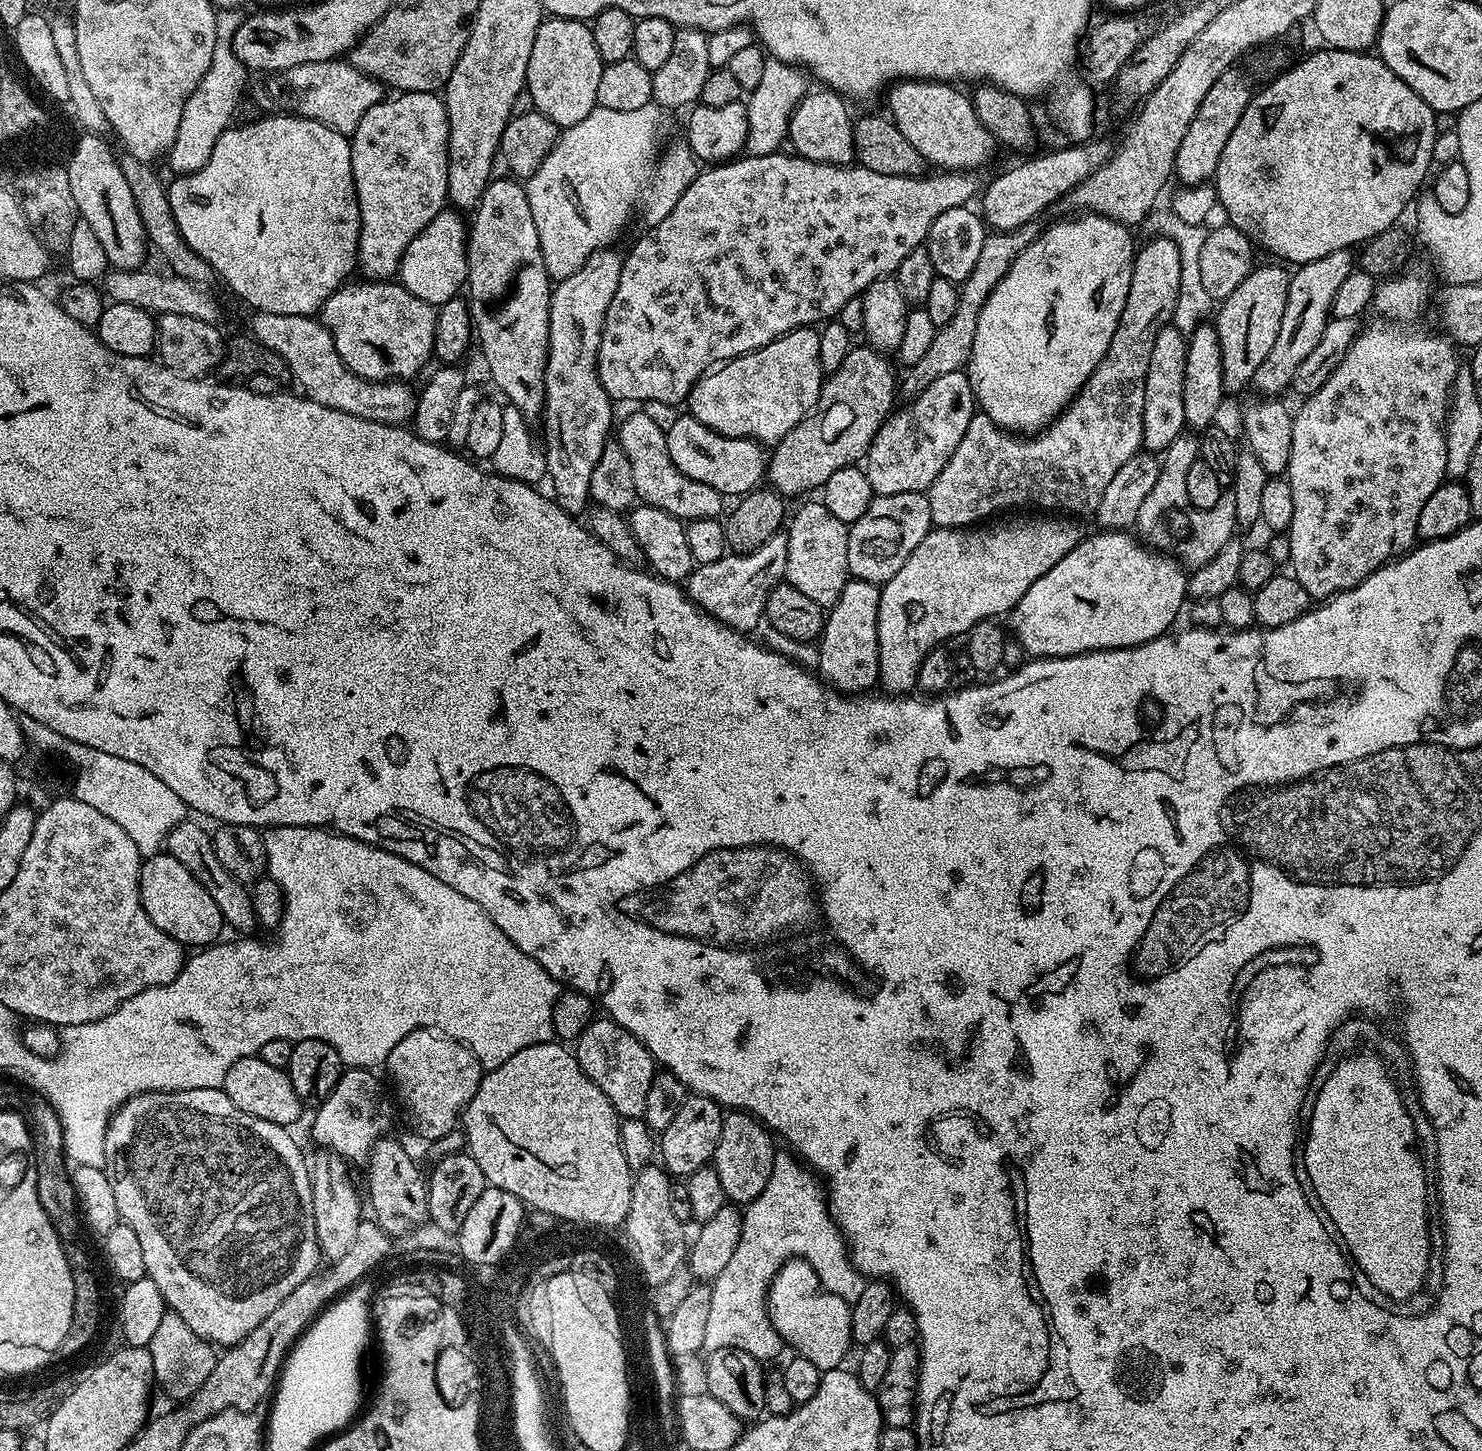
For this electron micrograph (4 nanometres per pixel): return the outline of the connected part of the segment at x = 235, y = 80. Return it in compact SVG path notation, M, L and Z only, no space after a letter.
M226 8L216 13L216 45L214 58L210 58L210 70L202 74L202 82L186 98L186 106L182 110L182 122L178 122L178 138L174 138L174 146L166 154L166 161L173 168L173 173L189 176L192 172L202 170L206 162L210 162L210 154L214 154L214 146L218 146L218 138L233 123L232 115L240 104L240 94L250 72L239 60L232 48L232 39L238 30L242 16L235 8Z

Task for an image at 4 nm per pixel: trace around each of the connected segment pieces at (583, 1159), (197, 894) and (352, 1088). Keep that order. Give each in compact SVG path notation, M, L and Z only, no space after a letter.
M549 1042L546 1044L535 1044L526 1046L526 1050L518 1050L514 1058L506 1058L502 1066L485 1071L481 1078L477 1092L470 1098L467 1107L462 1112L462 1132L466 1137L466 1151L468 1155L482 1166L482 1174L488 1179L493 1188L501 1188L510 1194L514 1194L529 1209L546 1214L556 1215L562 1220L573 1220L583 1226L593 1224L596 1228L619 1229L624 1223L626 1214L630 1210L630 1194L632 1193L632 1181L634 1179L633 1169L626 1162L626 1154L622 1154L622 1142L620 1141L621 1116L614 1110L610 1098L586 1078L582 1066L578 1066L575 1055L564 1048L560 1042Z
M157 854L141 863L140 897L146 914L150 914L150 922L185 946L211 946L221 939L220 931L226 928L217 903L190 870L173 856Z
M348 1068L338 1078L338 1086L320 1101L312 1120L312 1136L321 1149L336 1152L349 1162L367 1161L377 1140L392 1124L392 1104L376 1075L367 1068Z

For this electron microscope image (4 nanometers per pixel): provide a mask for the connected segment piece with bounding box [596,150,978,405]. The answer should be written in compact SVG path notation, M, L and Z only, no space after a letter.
M784 150L748 156L746 162L748 164L738 165L736 172L701 171L682 194L682 198L671 201L672 209L626 252L622 278L618 278L618 290L614 290L610 310L606 310L606 322L602 326L602 342L598 346L596 363L598 378L613 401L649 400L652 404L683 405L705 372L748 352L765 348L770 342L795 328L816 326L839 317L846 302L857 299L874 282L891 277L902 258L906 258L910 250L921 247L927 241L930 222L938 218L938 214L951 208L965 207L969 203L968 199L978 192L978 184L976 188L976 180L972 177L975 175L968 172L936 170L933 171L933 176L874 174L874 170L847 164L814 162Z

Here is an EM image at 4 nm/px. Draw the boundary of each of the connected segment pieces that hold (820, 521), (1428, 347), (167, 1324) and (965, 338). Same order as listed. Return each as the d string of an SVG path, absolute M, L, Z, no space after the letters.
M823 502L802 505L793 516L791 513L786 524L788 545L784 575L787 583L802 590L810 602L818 602L825 610L831 608L850 579L846 558L848 530L849 525L838 522L838 518L826 510Z
M1407 272L1377 283L1374 312L1377 312L1384 320L1365 323L1361 327L1346 358L1338 362L1334 374L1326 378L1326 382L1313 396L1307 397L1301 403L1304 405L1300 409L1295 409L1292 418L1294 443L1290 446L1290 462L1286 479L1290 482L1290 490L1294 490L1294 518L1287 530L1290 542L1288 564L1291 575L1295 576L1298 582L1302 582L1302 586L1306 586L1306 590L1316 602L1323 602L1329 596L1337 596L1340 592L1358 586L1358 582L1370 578L1374 570L1378 570L1383 564L1409 551L1418 540L1416 531L1418 530L1418 514L1422 514L1422 506L1426 506L1430 494L1434 494L1434 490L1438 490L1438 486L1445 483L1448 476L1446 438L1444 437L1446 428L1442 422L1447 421L1452 387L1456 384L1456 371L1462 364L1461 361L1456 361L1457 345L1447 335L1439 331L1438 333L1427 332L1426 329L1414 324L1420 316L1420 308L1428 304L1428 280L1416 272Z
M166 1310L162 1314L162 1323L158 1325L158 1330L148 1344L147 1350L154 1362L155 1383L159 1387L161 1384L176 1402L187 1401L188 1397L193 1396L216 1369L217 1349L207 1340L198 1338L198 1334L194 1334L194 1330L186 1326L186 1321L171 1310Z
M1031 222L1020 228L1015 228L1012 232L993 231L991 234L985 235L982 252L978 254L978 262L974 262L974 270L970 270L970 278L966 278L964 283L959 285L960 297L958 298L958 308L954 310L954 318L950 318L950 322L946 322L946 326L936 330L934 342L930 342L930 347L926 349L926 355L920 361L909 364L903 369L904 372L898 380L898 396L899 399L901 396L901 401L907 402L918 394L922 394L922 390L926 390L926 386L930 386L930 382L943 378L946 374L954 374L967 369L968 359L974 346L974 330L978 330L978 314L982 310L986 298L990 298L994 286L998 286L998 282L1002 282L1002 278L1014 262L1014 258L1018 258L1018 254L1024 247L1031 240L1036 239L1038 228L1035 226L1036 224Z

